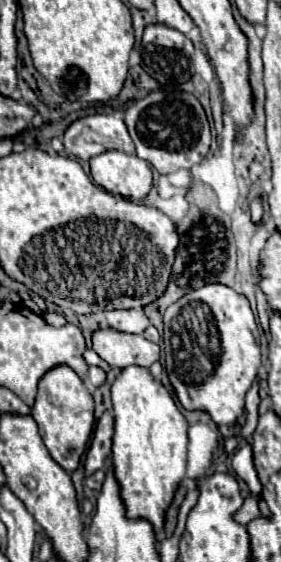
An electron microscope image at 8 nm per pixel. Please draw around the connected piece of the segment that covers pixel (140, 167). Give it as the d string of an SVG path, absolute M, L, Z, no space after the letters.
M113 149L95 155L89 164L93 181L113 195L139 201L153 187L151 167L137 155L127 155L123 151Z

